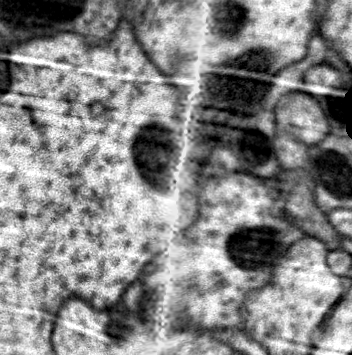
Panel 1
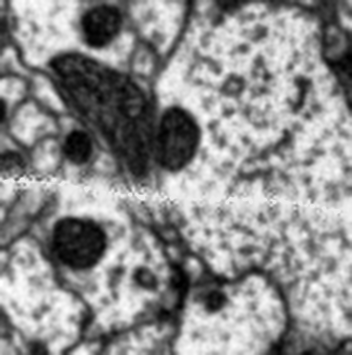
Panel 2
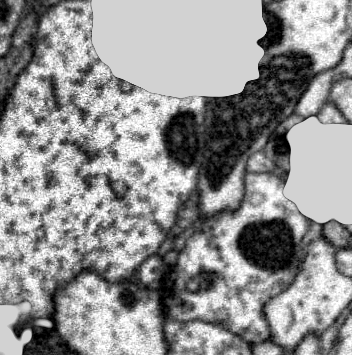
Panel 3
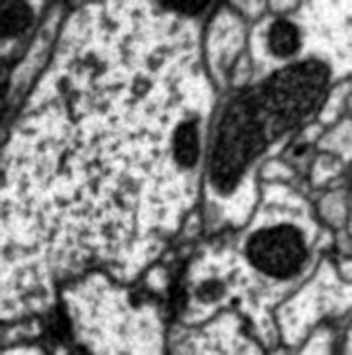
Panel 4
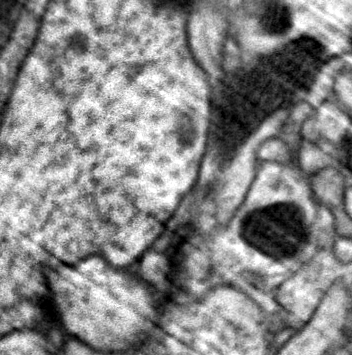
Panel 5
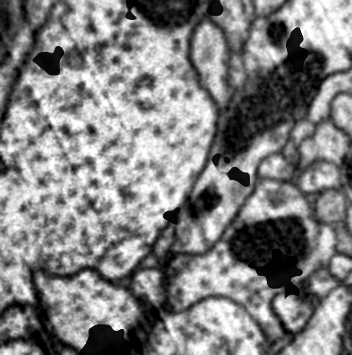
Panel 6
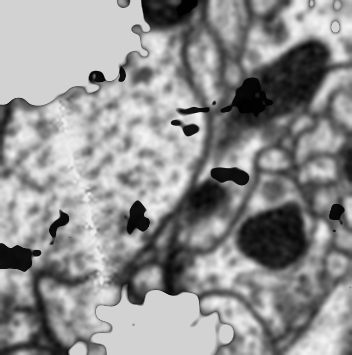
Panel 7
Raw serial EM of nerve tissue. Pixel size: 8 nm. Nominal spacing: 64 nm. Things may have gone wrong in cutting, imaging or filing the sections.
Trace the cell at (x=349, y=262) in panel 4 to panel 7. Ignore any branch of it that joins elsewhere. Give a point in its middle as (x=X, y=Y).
(x=337, y=265)

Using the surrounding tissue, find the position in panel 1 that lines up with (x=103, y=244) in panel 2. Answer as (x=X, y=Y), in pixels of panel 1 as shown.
(x=227, y=251)

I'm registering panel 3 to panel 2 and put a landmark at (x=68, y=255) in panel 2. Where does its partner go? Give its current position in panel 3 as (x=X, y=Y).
(x=276, y=256)

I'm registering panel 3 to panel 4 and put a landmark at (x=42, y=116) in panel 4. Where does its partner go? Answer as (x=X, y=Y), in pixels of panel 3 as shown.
(x=28, y=117)

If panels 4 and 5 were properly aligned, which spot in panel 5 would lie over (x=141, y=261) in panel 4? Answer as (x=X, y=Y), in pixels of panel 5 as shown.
(x=139, y=244)

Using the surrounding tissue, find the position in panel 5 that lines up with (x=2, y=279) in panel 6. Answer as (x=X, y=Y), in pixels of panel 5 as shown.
(x=9, y=267)

